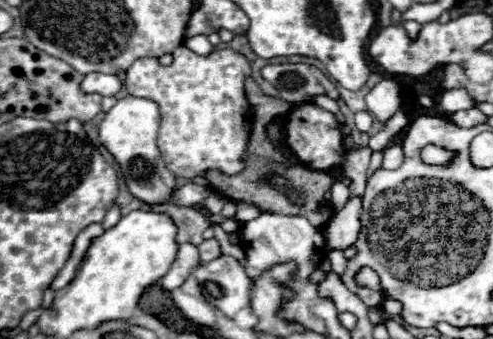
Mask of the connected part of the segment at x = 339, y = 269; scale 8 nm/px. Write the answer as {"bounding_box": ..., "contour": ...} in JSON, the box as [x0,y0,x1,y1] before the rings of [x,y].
{"bounding_box":[326,253,346,277],"contour":[[[326,253],[326,257],[332,261],[332,271],[338,275],[338,277],[342,277],[344,275],[344,271],[346,271],[346,257],[342,255],[342,253]]]}

